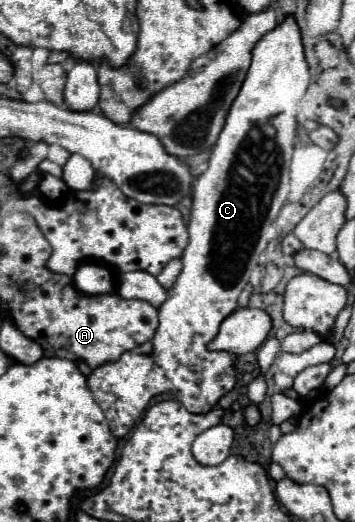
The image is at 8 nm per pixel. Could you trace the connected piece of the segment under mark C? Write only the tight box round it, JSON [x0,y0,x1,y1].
[88,18,310,438]

